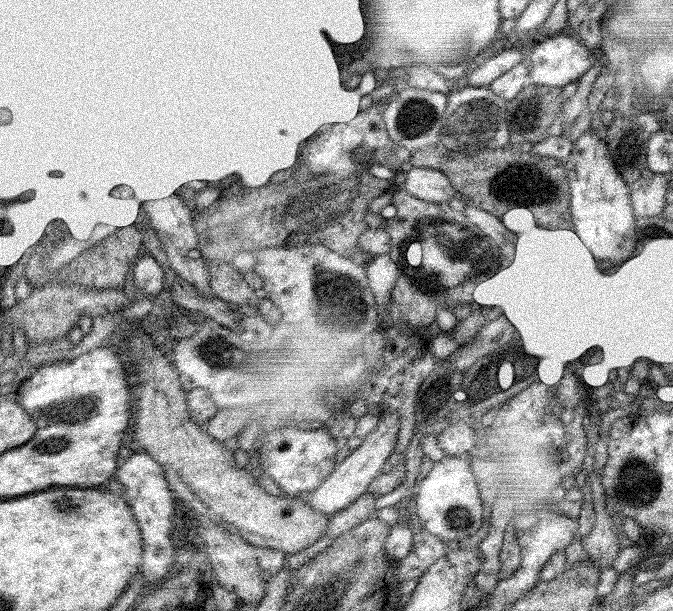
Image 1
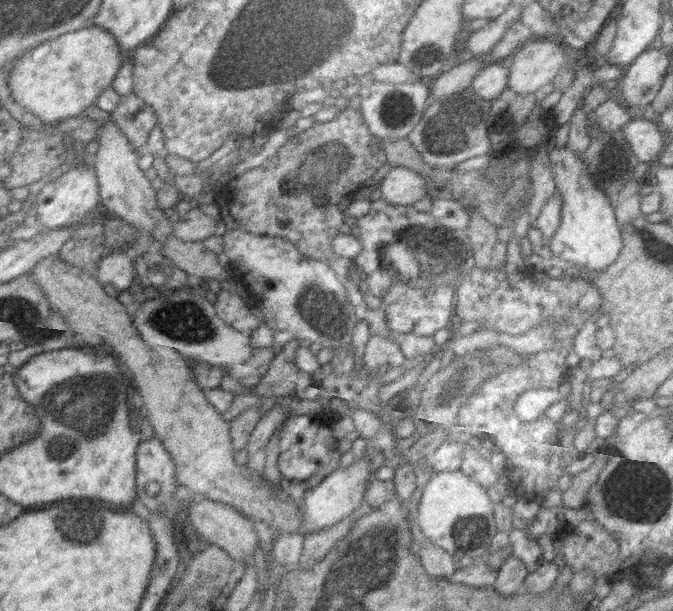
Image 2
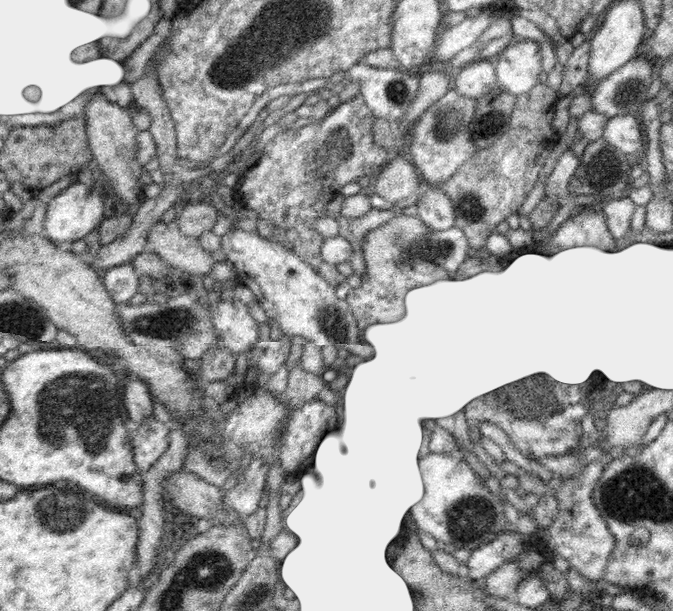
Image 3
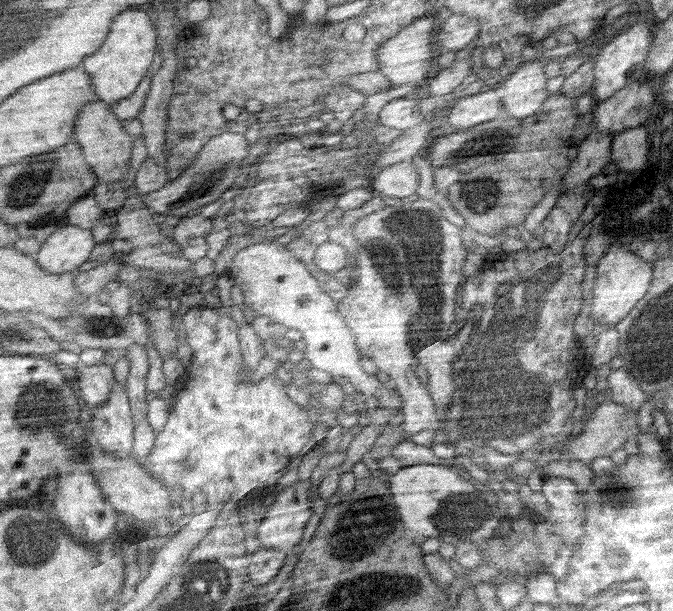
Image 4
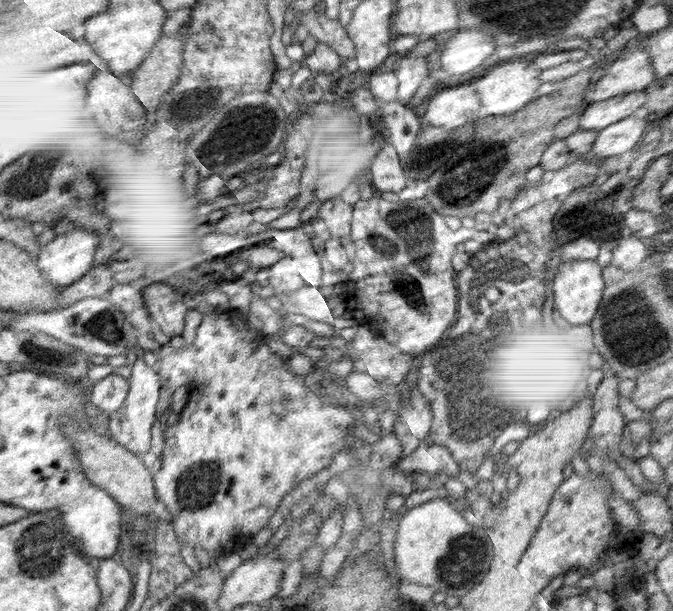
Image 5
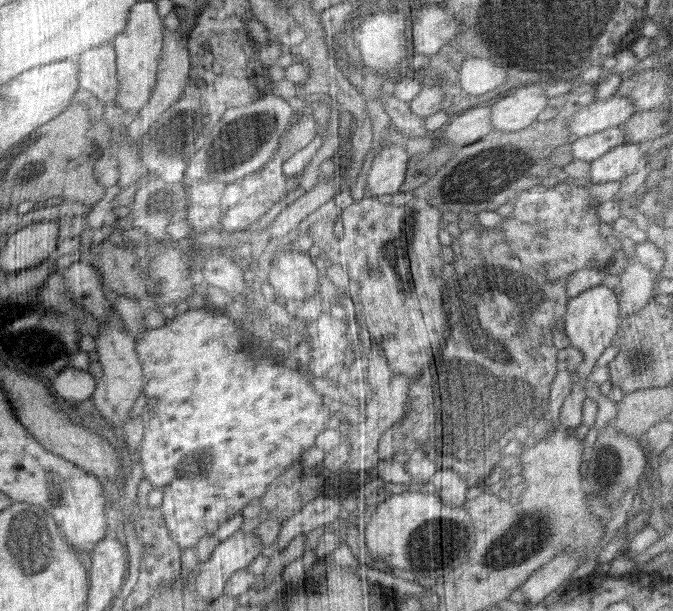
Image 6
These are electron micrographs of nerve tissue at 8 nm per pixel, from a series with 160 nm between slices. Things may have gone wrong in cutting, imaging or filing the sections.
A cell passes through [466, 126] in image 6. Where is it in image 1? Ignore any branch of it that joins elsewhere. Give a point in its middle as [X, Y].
[507, 86]

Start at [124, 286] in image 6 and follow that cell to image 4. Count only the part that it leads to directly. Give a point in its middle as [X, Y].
[161, 328]

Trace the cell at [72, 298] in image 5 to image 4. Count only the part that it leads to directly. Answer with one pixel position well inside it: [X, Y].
[90, 282]

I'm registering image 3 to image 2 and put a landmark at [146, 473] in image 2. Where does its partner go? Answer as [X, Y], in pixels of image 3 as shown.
[145, 465]

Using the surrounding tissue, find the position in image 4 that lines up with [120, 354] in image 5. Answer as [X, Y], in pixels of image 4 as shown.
[94, 343]

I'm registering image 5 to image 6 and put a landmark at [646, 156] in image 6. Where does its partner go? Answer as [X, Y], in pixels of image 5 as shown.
[638, 132]

